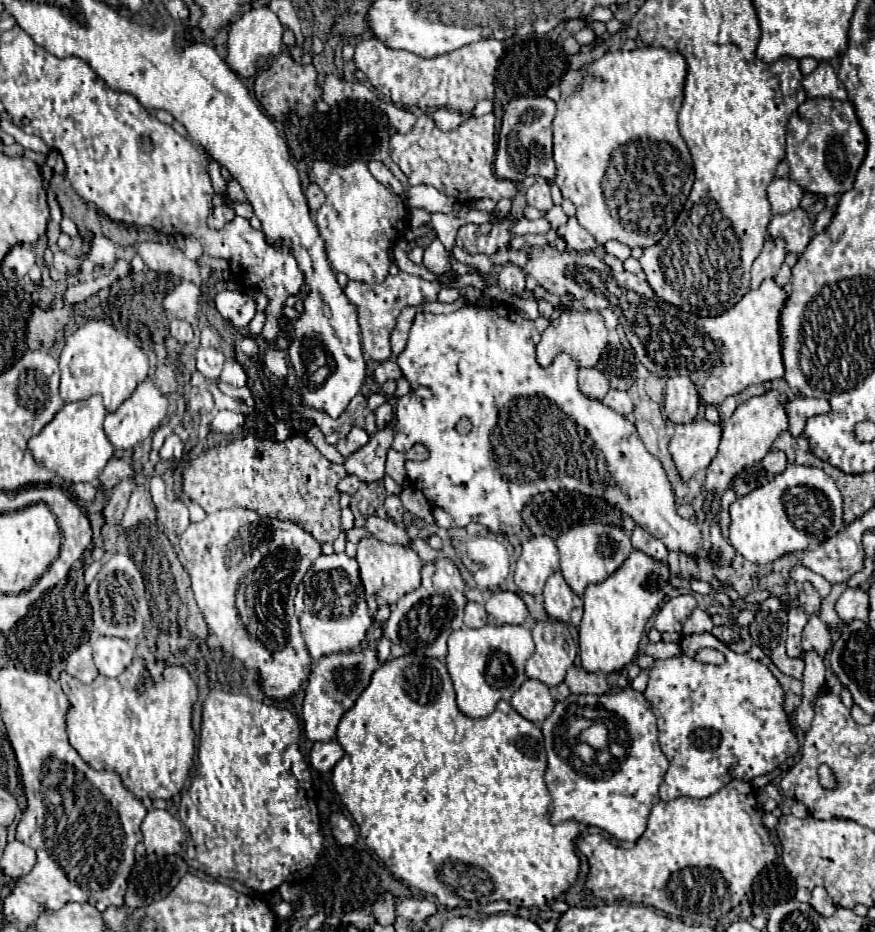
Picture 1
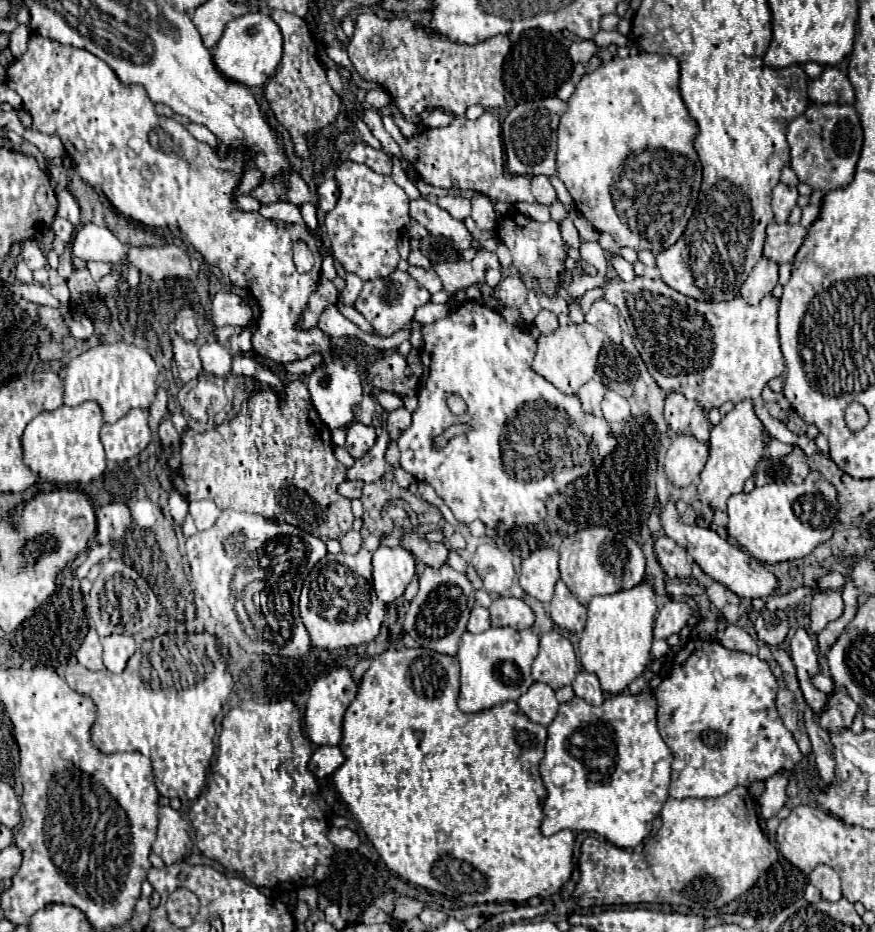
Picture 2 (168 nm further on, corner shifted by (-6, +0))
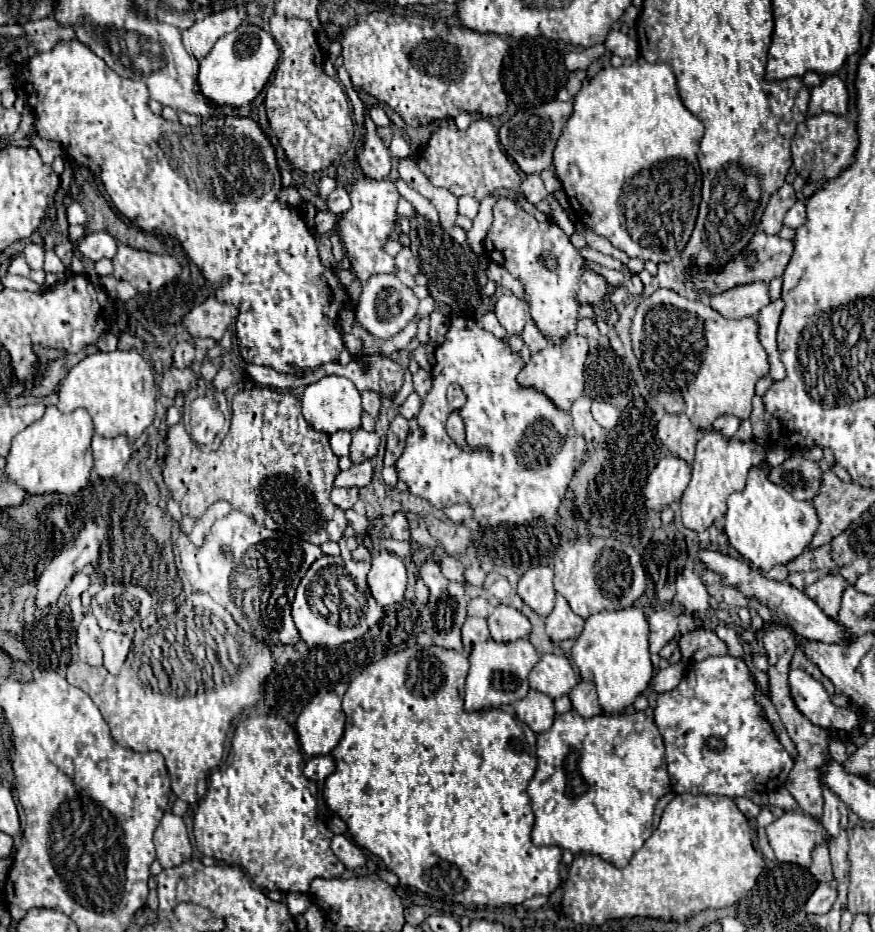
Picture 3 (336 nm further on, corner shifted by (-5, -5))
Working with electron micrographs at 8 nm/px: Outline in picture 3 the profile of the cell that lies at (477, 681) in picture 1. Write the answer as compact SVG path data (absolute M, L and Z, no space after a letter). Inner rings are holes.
M490 638L486 642L472 644L468 652L468 660L470 660L470 672L466 678L464 710L474 712L474 710L522 700L530 690L528 674L536 666L538 654L528 638L520 638L516 642L496 642Z

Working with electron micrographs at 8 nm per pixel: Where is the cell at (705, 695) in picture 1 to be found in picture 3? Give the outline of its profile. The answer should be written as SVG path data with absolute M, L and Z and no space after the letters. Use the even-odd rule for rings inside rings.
M726 654L692 662L684 680L674 690L658 696L654 722L664 738L668 774L674 794L720 794L730 798L752 798L756 792L772 792L786 782L794 760L778 742L778 736L766 720L764 708L756 702L754 692L758 688L760 686L746 668L744 660Z

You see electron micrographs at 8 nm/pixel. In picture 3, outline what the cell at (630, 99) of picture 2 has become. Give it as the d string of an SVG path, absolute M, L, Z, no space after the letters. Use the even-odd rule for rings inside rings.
M638 58L630 66L604 68L574 96L574 112L562 128L554 150L554 168L572 204L574 214L596 234L608 238L612 246L636 254L640 260L670 262L678 256L696 222L702 174L696 152L704 134L702 122L682 104L676 78L668 64L650 64Z

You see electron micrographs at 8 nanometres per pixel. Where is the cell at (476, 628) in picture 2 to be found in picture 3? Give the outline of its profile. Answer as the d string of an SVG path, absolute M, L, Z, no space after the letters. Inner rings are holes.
M466 618L462 626L462 642L466 650L470 648L472 642L484 642L488 638L490 638L490 632L488 632L486 618Z

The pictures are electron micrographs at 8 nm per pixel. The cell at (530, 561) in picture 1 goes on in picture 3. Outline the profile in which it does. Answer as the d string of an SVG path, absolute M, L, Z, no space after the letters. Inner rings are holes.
M532 566L518 582L520 598L542 618L554 608L554 572L550 566Z

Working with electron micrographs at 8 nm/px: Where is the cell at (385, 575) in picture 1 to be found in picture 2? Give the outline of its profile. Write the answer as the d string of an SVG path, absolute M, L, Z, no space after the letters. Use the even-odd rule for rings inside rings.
M381 545L373 553L373 587L383 603L403 597L405 587L415 575L415 557L401 547Z

